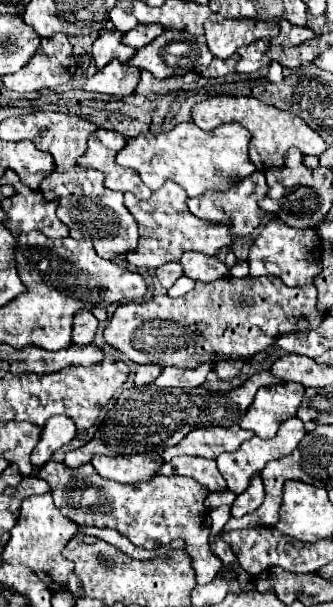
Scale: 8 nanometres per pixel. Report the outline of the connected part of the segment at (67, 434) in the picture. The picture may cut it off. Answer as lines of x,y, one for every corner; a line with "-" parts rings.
56,415
50,421
46,421
40,443
32,451
32,465
42,467
50,457
54,455
56,449
60,449
64,443
68,443
76,433
74,421
64,415

